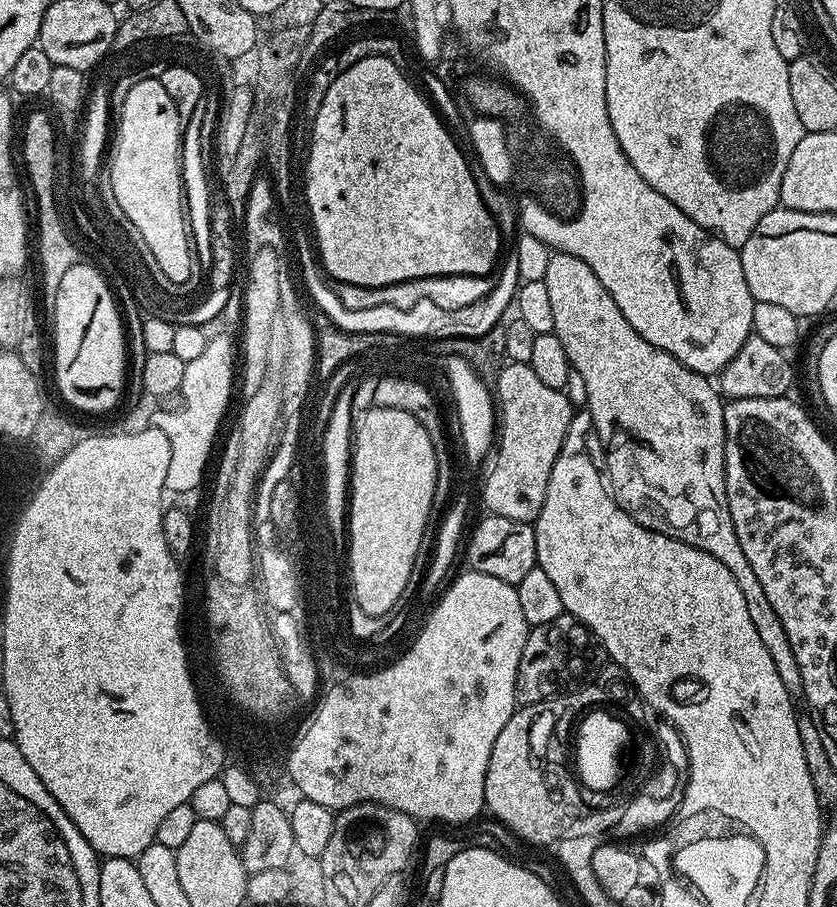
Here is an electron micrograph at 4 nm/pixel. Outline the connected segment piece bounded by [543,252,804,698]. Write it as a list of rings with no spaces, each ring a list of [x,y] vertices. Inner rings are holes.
[[[565,252],[549,255],[543,280],[554,313],[554,332],[570,358],[573,373],[578,380],[580,376],[584,383],[584,396],[588,399],[586,410],[592,416],[595,439],[600,439],[604,447],[603,467],[616,503],[644,528],[653,528],[671,540],[681,540],[718,558],[718,562],[722,562],[722,566],[734,574],[734,582],[738,582],[742,598],[746,598],[750,622],[754,622],[754,630],[758,630],[762,646],[766,646],[770,658],[774,658],[774,670],[778,670],[778,678],[782,678],[793,698],[799,697],[804,687],[802,670],[798,670],[798,658],[794,658],[794,650],[790,650],[790,638],[786,638],[786,629],[774,605],[762,591],[762,585],[758,583],[746,554],[742,554],[738,534],[734,534],[730,502],[726,502],[725,401],[719,387],[709,377],[682,366],[682,362],[666,354],[666,350],[658,350],[658,346],[646,342],[646,338],[642,338],[642,334],[638,334],[638,330],[626,322],[626,314],[622,314],[622,310],[618,310],[618,302],[610,298],[610,290],[598,282],[598,274],[594,274],[594,270],[590,270],[582,258],[574,258],[574,254]]]

